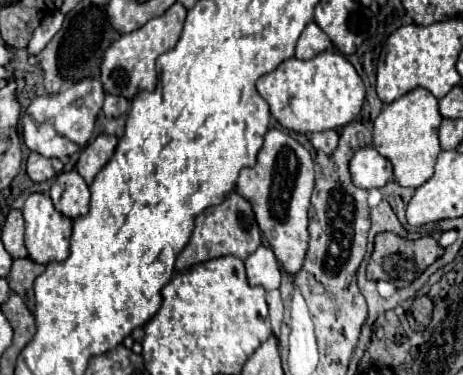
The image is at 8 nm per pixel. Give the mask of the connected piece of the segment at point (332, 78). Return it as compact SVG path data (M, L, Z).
M326 50L312 60L290 58L276 70L260 76L256 82L258 94L268 102L270 114L288 130L312 134L324 130L340 130L350 124L364 104L364 82L340 52Z

